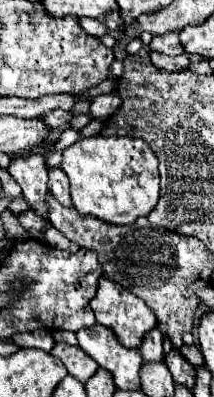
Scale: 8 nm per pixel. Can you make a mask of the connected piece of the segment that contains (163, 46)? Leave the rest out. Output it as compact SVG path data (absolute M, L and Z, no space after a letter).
M170 31L166 35L156 35L150 43L150 47L154 51L160 51L160 53L166 53L166 55L182 55L182 43L178 43L178 35L180 31Z

